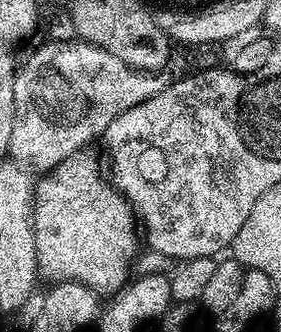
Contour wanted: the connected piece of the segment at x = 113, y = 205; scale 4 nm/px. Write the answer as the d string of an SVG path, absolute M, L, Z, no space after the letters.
M82 150L74 154L71 158L67 158L63 162L59 162L55 167L48 169L44 173L42 180L36 181L33 190L33 237L35 238L35 250L37 251L37 267L42 277L49 279L49 282L60 282L62 280L78 280L83 286L87 286L91 291L98 294L116 294L129 283L131 279L131 269L134 267L134 261L139 255L139 247L137 248L137 240L139 244L139 224L135 219L133 208L128 200L113 187L112 183L107 179L106 173L103 171L103 164L92 156L92 151Z

